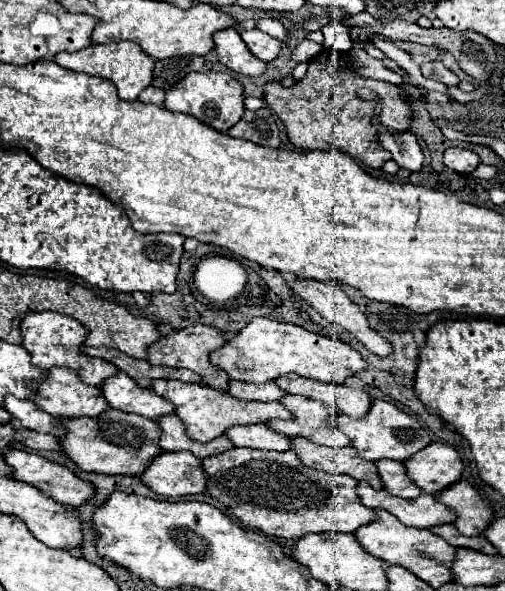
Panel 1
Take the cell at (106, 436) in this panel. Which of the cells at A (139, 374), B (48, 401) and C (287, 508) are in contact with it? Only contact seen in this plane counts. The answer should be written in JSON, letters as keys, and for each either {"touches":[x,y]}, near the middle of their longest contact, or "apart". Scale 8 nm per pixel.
{"A":"apart","B":{"touches":[85,416]},"C":{"touches":[160,435]}}

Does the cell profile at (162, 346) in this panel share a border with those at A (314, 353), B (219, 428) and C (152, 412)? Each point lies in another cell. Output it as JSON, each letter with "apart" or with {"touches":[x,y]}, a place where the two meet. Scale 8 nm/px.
{"A":{"touches":[216,364]},"B":{"touches":[213,387]},"C":"apart"}

